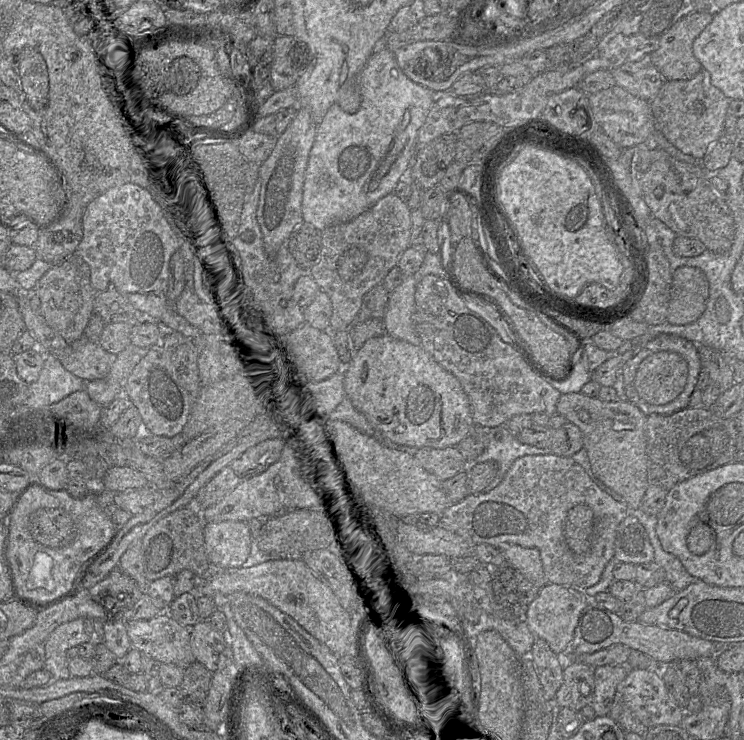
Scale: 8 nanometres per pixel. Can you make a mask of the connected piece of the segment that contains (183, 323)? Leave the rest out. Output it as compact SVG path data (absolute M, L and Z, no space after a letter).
M130 182L111 187L86 207L82 217L82 238L76 253L90 268L90 281L96 291L112 287L125 295L145 318L188 338L203 332L179 316L166 297L168 263L179 241L167 226L146 188Z

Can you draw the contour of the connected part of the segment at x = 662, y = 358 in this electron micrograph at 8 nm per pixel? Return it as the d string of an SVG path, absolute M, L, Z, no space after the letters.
M658 351L640 363L635 376L635 389L646 403L664 405L682 393L687 377L688 364L680 354Z

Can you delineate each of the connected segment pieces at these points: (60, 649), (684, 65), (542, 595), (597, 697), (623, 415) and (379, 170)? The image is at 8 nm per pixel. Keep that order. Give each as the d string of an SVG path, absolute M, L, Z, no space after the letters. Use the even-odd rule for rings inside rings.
M78 618L61 624L47 638L44 669L53 676L53 680L66 680L72 677L68 669L68 649L83 643L95 642L94 632L93 635L88 635L84 629L84 619Z
M714 10L692 12L679 19L661 38L658 48L650 53L650 58L664 81L689 80L702 70L702 65L692 52L692 44L713 16Z
M547 583L540 588L537 596L528 606L526 612L528 628L536 637L545 640L553 652L565 655L573 639L580 614L589 600L584 590Z
M605 665L594 669L593 707L596 716L608 715L619 684L628 673L627 665Z
M582 392L562 393L556 412L581 430L583 448L587 451L595 476L622 496L631 511L639 509L650 486L645 436L647 416L629 400L603 401Z
M379 46L358 75L361 105L354 114L346 113L334 103L318 123L316 137L305 170L303 221L319 230L349 222L371 208L378 200L392 193L402 179L407 179L417 152L417 136L436 95L430 89L410 80L399 67L394 52Z

